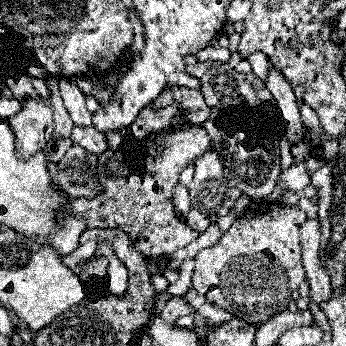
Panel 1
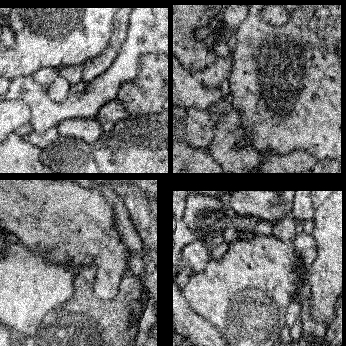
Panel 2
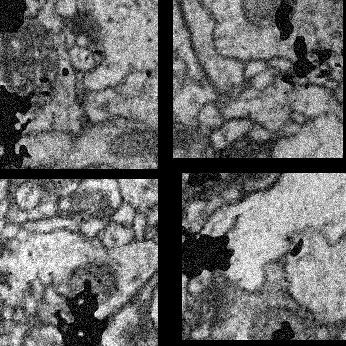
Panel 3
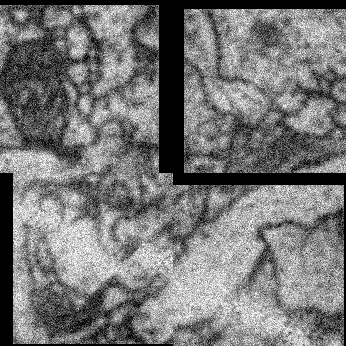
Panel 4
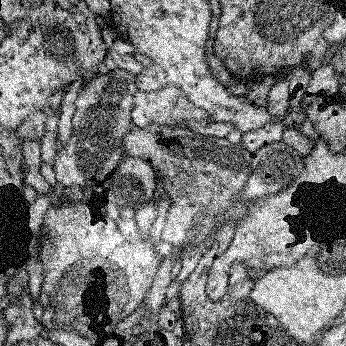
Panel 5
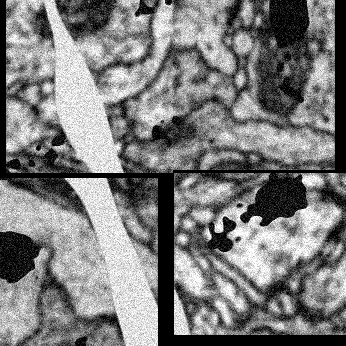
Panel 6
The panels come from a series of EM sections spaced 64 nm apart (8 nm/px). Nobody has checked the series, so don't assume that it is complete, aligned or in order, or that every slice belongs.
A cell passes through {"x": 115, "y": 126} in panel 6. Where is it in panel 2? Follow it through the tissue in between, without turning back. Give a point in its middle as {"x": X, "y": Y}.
{"x": 112, "y": 112}

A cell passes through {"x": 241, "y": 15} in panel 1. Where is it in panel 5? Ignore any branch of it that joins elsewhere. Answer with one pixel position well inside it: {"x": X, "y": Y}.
{"x": 99, "y": 4}

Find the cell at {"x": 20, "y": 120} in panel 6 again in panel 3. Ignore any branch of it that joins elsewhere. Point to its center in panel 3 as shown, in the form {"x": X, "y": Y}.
{"x": 269, "y": 106}

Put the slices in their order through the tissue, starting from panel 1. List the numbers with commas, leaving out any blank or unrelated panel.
1, 5, 2, 3, 6, 4

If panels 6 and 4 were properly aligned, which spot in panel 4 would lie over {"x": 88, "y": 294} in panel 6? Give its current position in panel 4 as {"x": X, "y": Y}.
{"x": 234, "y": 279}

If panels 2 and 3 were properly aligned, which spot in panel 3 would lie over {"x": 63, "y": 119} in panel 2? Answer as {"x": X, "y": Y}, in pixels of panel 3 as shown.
{"x": 250, "y": 114}

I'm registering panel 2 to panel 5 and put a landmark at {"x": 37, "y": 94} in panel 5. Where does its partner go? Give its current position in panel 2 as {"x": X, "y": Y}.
{"x": 301, "y": 123}

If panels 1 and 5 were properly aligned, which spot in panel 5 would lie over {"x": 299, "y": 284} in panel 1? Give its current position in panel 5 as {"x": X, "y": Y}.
{"x": 41, "y": 292}

